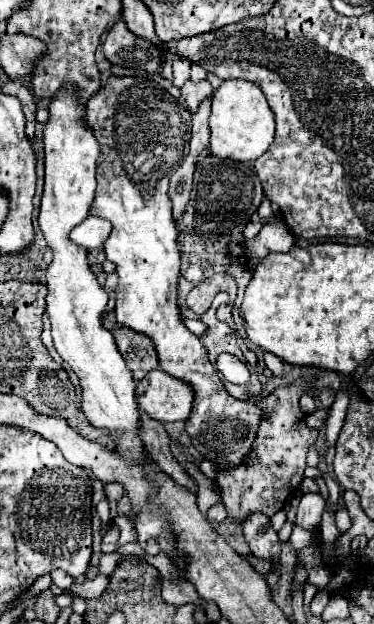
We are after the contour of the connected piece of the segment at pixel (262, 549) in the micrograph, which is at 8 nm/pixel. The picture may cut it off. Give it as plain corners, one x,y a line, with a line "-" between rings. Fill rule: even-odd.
254,513
250,515
250,519
244,519
240,525
242,525
242,533
250,545
252,555
256,555
258,559
268,559
272,563
280,559
278,533
272,529
270,519
266,515

